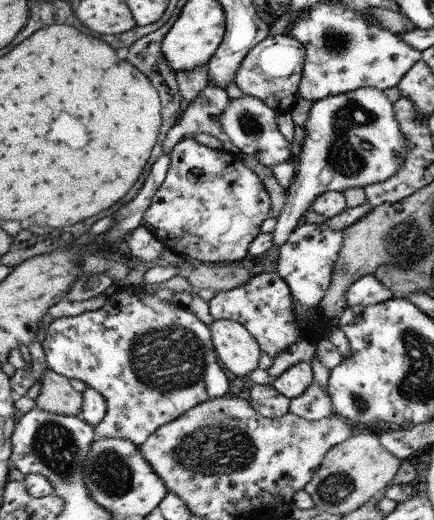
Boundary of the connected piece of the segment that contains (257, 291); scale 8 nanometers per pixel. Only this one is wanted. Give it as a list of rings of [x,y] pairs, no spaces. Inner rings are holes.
[[[277,271],[253,274],[244,285],[219,291],[209,302],[209,306],[215,321],[231,319],[245,325],[245,328],[256,337],[263,353],[271,358],[278,357],[299,340],[309,340],[317,345],[317,341],[321,341],[324,337],[328,338],[333,325],[337,327],[337,321],[328,322],[323,318],[319,308],[310,314],[308,321],[301,321],[298,324],[294,315],[294,302],[290,288]]]

